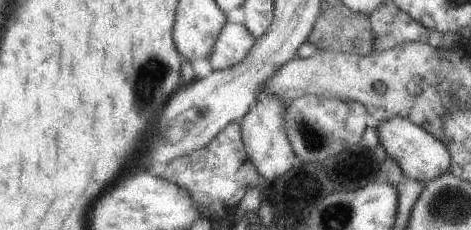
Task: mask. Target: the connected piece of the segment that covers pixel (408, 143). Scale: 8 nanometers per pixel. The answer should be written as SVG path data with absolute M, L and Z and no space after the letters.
M392 117L382 122L375 122L377 134L374 143L380 143L388 157L393 158L402 169L403 175L412 180L426 183L448 172L451 156L445 143L425 128L411 123L402 117Z

